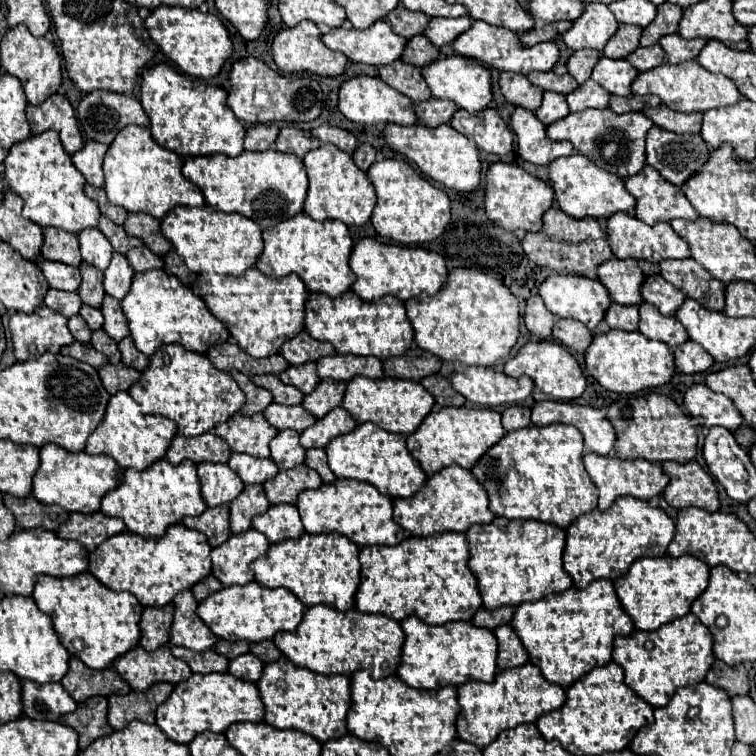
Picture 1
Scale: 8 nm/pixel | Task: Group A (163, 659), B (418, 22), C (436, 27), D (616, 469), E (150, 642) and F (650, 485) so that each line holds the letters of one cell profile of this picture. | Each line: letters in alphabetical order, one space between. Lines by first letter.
A
B
C
D F
E

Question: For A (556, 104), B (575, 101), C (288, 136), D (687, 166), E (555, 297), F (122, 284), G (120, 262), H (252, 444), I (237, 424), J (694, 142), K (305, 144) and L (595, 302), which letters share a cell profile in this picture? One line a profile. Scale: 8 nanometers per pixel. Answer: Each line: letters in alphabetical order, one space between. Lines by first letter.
A
B
C K
D J
E L
F G
H I

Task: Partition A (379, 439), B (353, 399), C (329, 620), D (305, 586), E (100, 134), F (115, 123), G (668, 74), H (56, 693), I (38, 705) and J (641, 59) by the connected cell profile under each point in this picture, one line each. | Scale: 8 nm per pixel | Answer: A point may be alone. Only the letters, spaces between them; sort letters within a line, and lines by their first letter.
A
B
C
D
E F
G
H I
J

